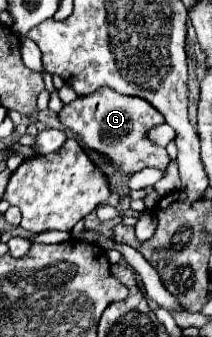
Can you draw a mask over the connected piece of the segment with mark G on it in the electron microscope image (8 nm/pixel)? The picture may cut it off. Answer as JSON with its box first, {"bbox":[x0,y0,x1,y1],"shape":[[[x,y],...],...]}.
{"bbox":[58,87,170,175],"shape":[[[102,87],[96,89],[92,95],[78,97],[76,101],[64,105],[58,113],[58,119],[66,129],[80,137],[84,149],[100,153],[122,173],[132,175],[146,167],[166,169],[170,163],[166,149],[154,145],[148,139],[148,131],[152,127],[162,125],[164,117],[160,115],[160,111],[156,111],[148,101],[140,97],[122,95],[110,87]]]}

